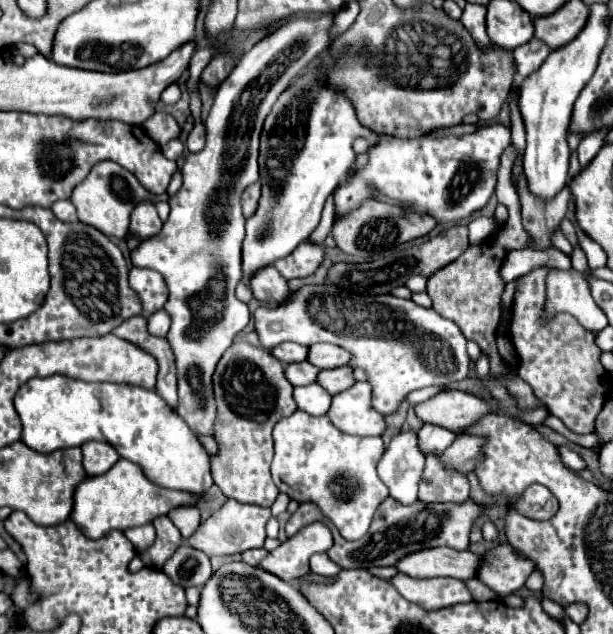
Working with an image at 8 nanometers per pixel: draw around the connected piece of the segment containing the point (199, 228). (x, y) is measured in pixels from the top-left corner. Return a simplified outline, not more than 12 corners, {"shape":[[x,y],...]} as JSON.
{"shape":[[292,18],[220,84],[160,234],[178,410],[212,436],[212,372],[250,320],[242,192],[276,96],[330,46]]}

